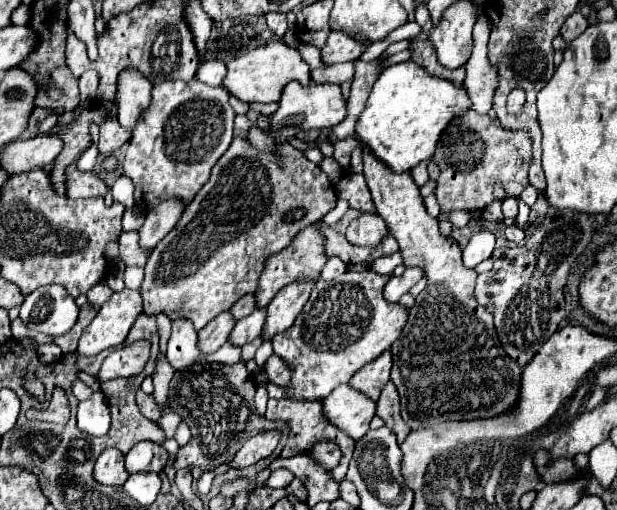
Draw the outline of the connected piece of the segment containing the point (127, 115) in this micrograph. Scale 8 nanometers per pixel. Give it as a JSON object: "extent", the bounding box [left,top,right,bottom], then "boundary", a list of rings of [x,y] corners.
{"extent":[114,69,152,129],"boundary":[[[134,69],[122,71],[122,75],[118,75],[118,91],[114,97],[114,107],[116,107],[116,115],[122,127],[132,129],[140,117],[140,113],[150,105],[150,91],[152,91],[152,83]]]}

